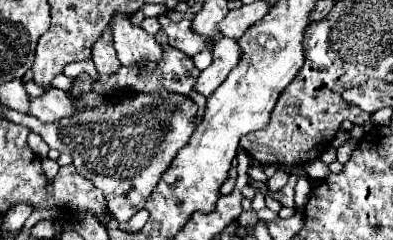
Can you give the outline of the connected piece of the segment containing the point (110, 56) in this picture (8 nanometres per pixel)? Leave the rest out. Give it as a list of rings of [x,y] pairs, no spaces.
[[[107,27],[101,39],[93,45],[93,63],[97,67],[97,73],[115,73],[115,69],[121,67],[111,41],[111,27]]]

